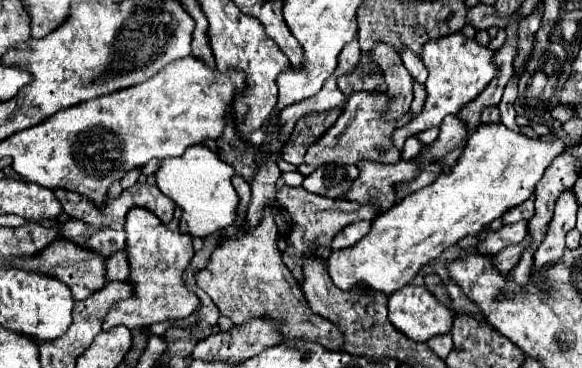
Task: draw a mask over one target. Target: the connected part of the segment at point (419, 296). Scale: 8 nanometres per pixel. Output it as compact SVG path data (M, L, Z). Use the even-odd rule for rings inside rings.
M405 285L401 291L395 291L389 299L389 321L391 321L391 325L395 325L403 335L407 335L413 341L425 343L435 335L449 333L451 331L451 319L453 319L451 309L447 309L443 303L439 303L435 299L435 295L431 295L425 287Z

